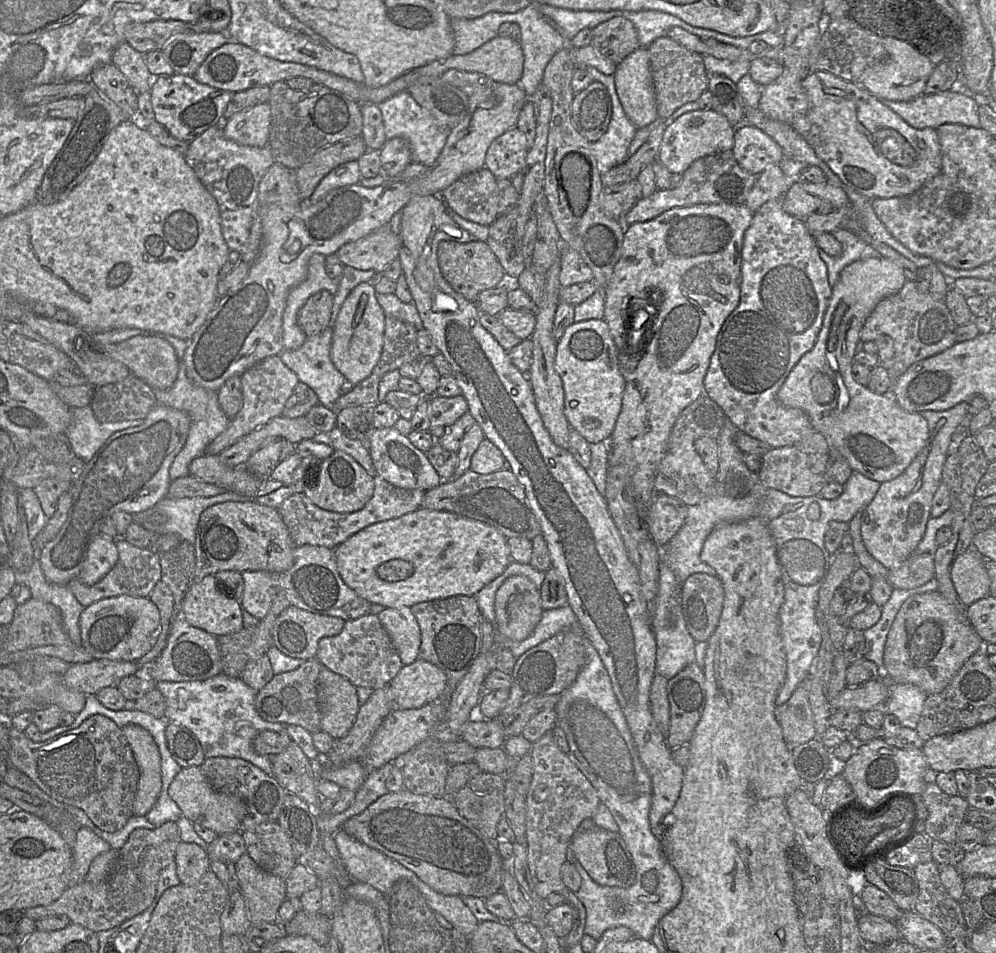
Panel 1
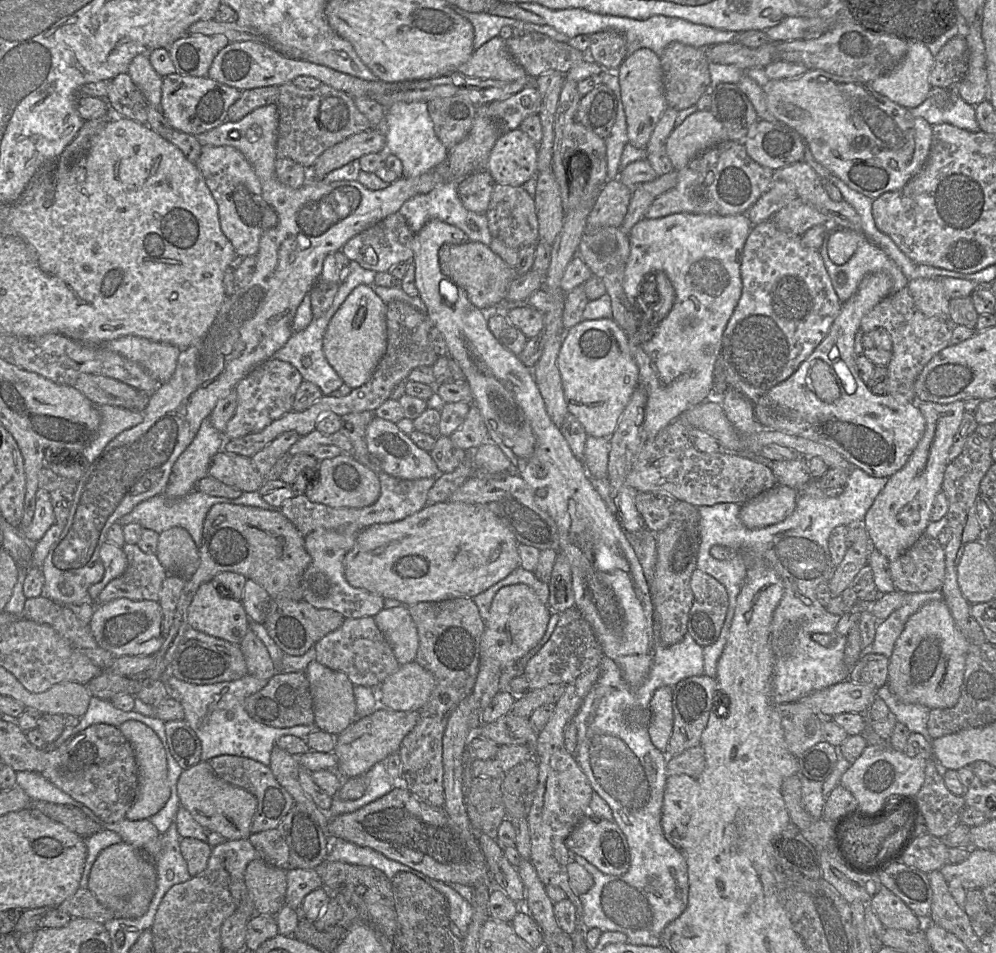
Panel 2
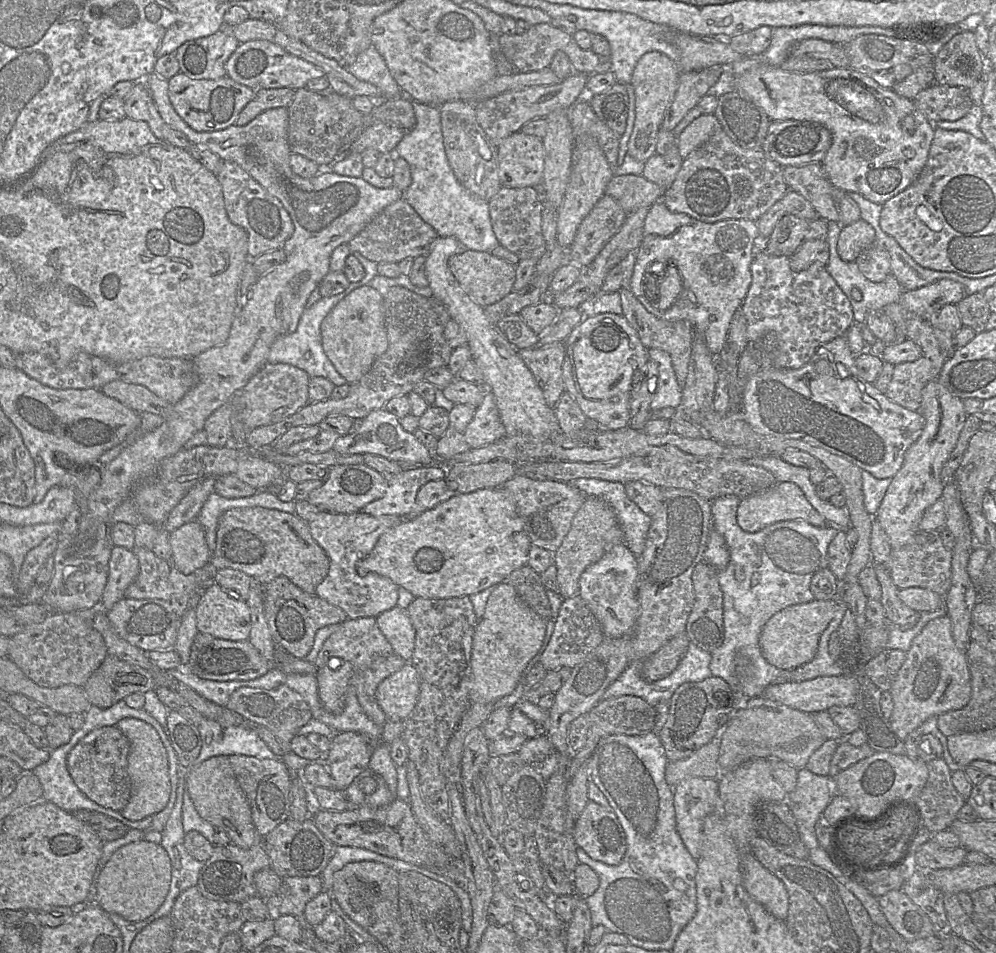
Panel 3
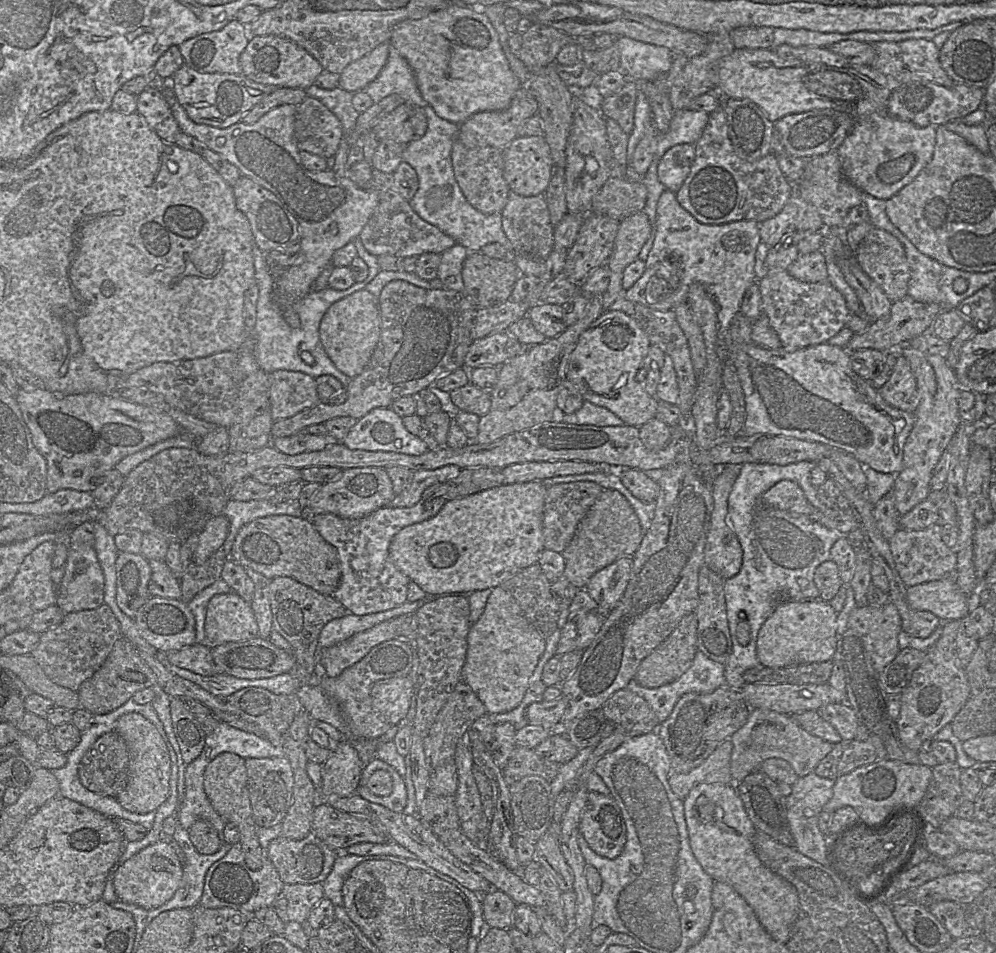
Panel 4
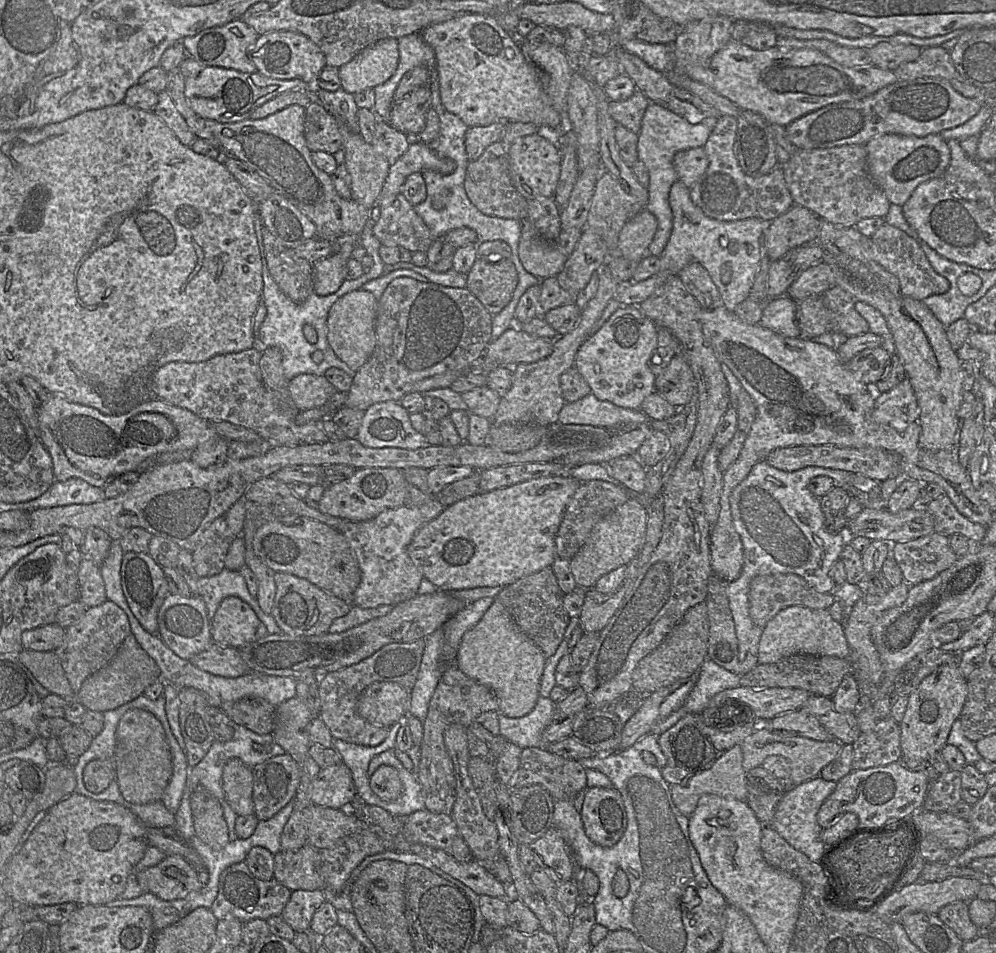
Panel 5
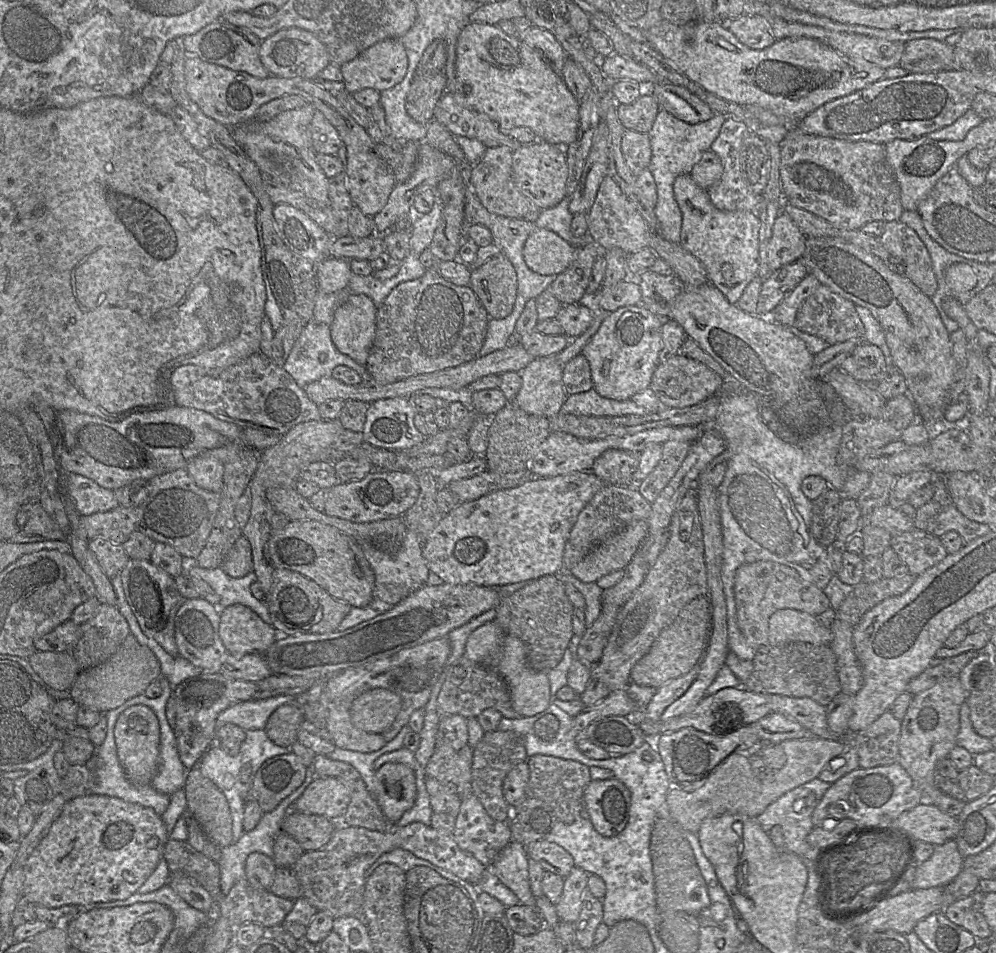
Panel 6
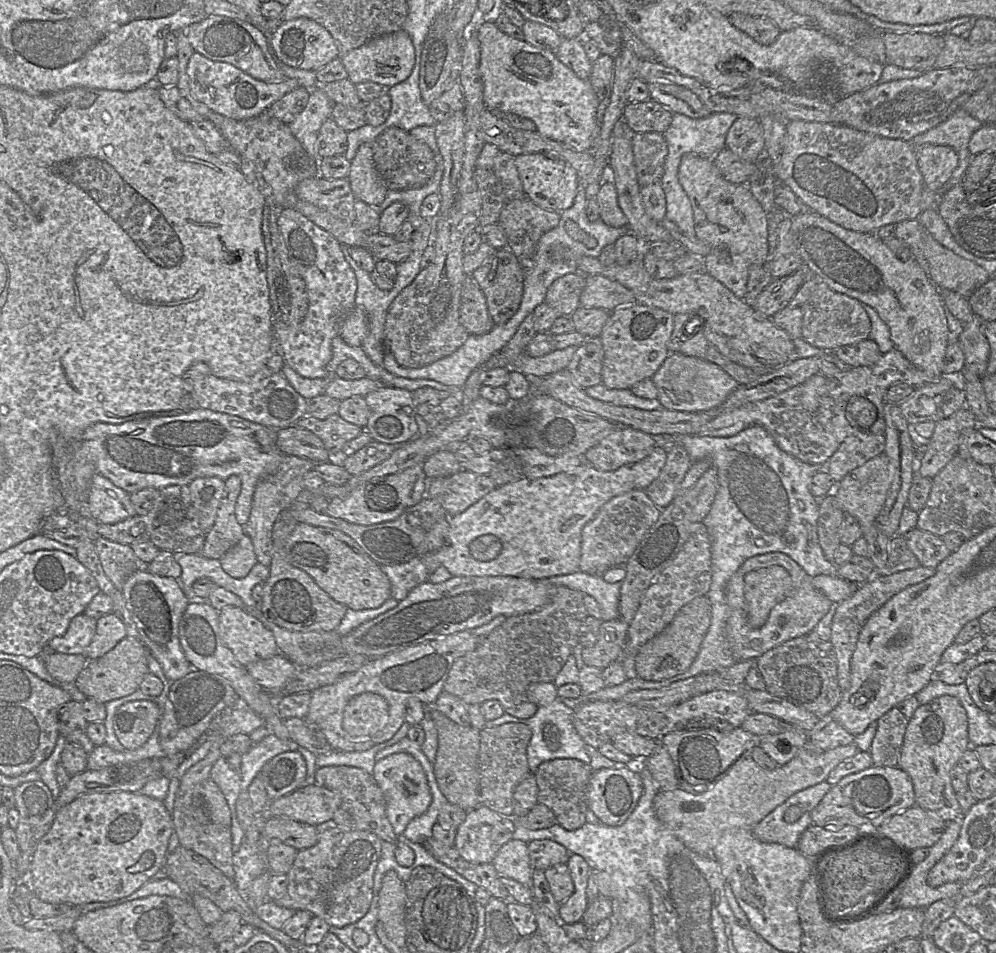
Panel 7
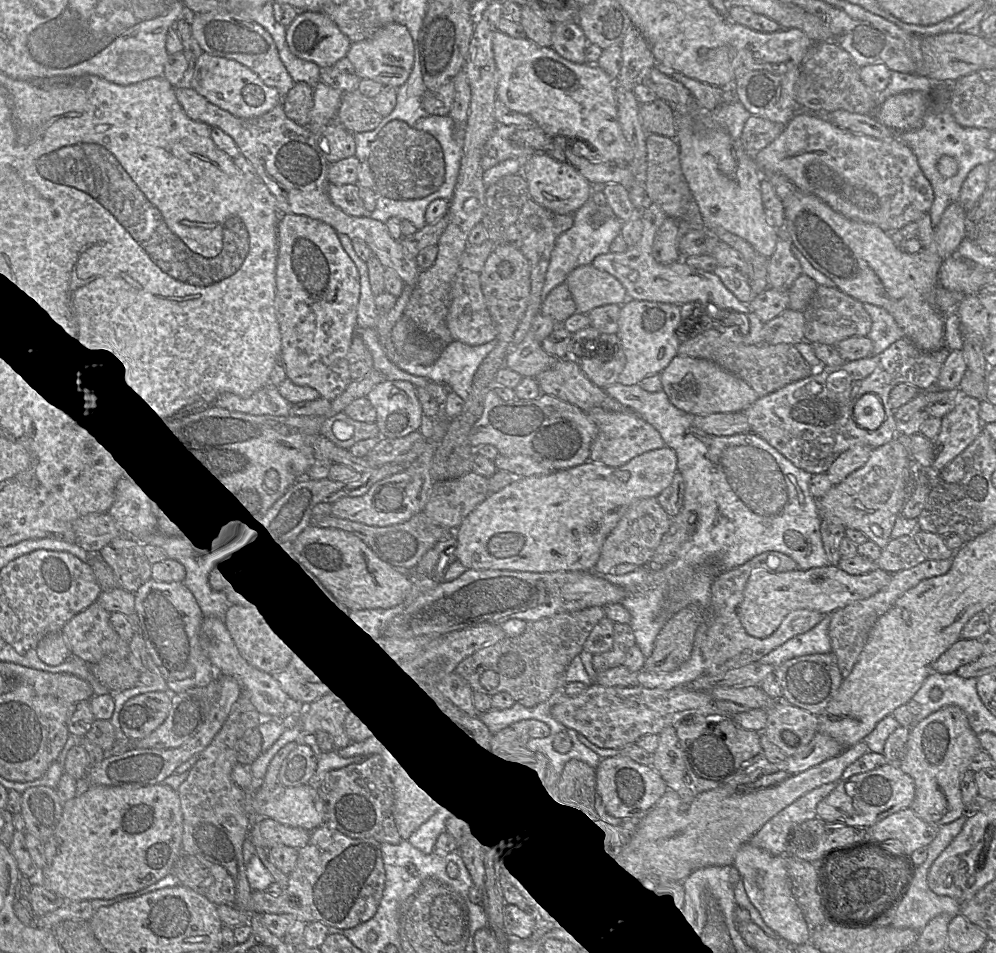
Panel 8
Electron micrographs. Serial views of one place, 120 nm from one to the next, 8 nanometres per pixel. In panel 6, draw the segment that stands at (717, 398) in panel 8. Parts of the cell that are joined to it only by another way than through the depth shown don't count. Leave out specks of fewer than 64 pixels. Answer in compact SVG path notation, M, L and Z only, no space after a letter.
M680 352L655 369L650 389L655 393L663 408L682 409L704 402L717 394L723 379L705 364L688 358Z

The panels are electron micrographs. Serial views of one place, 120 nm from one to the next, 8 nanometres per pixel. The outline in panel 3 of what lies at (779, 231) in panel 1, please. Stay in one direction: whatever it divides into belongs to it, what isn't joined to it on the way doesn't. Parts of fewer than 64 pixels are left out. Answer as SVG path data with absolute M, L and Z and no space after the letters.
M765 251L754 253L751 263L751 284L740 306L746 320L746 349L756 353L761 368L767 369L799 369L809 362L818 347L839 336L845 336L854 323L850 301L819 262L809 268L794 272L790 268L790 257L772 256Z

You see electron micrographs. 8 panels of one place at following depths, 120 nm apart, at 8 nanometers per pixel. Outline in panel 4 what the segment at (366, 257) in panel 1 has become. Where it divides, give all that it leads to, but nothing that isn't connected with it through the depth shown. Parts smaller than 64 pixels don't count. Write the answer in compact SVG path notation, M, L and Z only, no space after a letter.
M382 189L380 201L362 229L358 238L364 248L372 255L393 255L401 258L420 256L424 253L441 254L456 244L456 241L436 226L423 220L395 189Z

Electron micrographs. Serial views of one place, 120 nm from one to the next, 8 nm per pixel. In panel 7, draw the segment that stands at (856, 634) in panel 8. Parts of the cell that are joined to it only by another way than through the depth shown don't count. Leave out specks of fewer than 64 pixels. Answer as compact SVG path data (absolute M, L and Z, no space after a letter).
M919 566L914 569L896 572L888 576L874 575L865 583L859 585L852 596L834 606L835 614L832 619L830 642L835 650L837 680L842 691L847 690L850 686L851 658L856 648L859 633L867 619L895 594L910 585L926 580L933 576L935 572L936 570L933 567Z

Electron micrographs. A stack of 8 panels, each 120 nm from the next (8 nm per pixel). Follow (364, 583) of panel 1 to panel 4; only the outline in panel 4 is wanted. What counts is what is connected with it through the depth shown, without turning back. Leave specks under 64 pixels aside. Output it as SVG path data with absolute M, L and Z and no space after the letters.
M541 481L503 484L449 500L433 518L400 530L391 541L390 559L428 596L471 594L500 586L523 569L538 563L545 549L543 517L547 487Z

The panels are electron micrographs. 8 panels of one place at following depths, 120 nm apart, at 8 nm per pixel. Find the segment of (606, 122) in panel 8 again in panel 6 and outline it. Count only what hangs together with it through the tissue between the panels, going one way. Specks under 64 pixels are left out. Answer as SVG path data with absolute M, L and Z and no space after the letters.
M470 23L461 31L456 45L455 71L456 90L453 94L455 95L456 100L465 107L473 108L479 112L485 113L491 120L496 122L499 127L528 127L538 136L538 140L543 140L553 145L569 145L576 140L579 127L580 102L569 91L561 74L556 73L539 55L528 48L523 41L508 36L499 29L497 25Z

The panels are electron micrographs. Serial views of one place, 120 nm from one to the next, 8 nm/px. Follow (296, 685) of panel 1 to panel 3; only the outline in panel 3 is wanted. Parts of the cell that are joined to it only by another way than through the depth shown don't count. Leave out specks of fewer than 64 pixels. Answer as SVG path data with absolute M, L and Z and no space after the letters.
M286 683L274 689L239 688L231 694L225 707L240 714L249 723L267 728L276 737L283 754L291 751L292 739L297 735L298 730L312 718L308 704Z

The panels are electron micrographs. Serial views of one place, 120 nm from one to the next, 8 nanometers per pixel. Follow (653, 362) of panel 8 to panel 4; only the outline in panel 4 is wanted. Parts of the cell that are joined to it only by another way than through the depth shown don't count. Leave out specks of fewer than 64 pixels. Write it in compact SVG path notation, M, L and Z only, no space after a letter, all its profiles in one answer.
M618 310L604 311L580 335L575 349L572 351L572 353L569 356L567 372L566 372L566 380L569 380L576 386L576 388L581 393L584 401L589 401L597 406L607 408L612 413L614 413L616 416L618 416L624 422L625 425L640 427L640 426L644 425L645 423L647 423L648 421L655 418L656 412L657 412L657 407L658 407L658 401L659 401L656 398L649 396L648 393L645 391L645 379L642 382L639 382L636 380L636 374L637 374L638 370L640 369L644 358L647 356L650 346L651 346L651 344L649 342L649 339L648 339L646 333L642 330L642 328L639 326L637 321L633 318L633 316L629 316L629 315L625 314L624 312L618 311Z

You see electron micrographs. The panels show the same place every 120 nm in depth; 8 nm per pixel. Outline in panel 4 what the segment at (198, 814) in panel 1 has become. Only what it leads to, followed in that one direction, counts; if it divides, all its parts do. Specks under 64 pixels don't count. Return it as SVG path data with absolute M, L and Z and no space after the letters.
M224 752L213 759L205 769L204 790L214 810L227 822L237 826L240 833L240 847L246 865L251 870L259 870L263 866L264 850L257 835L257 828L247 786L245 759L234 753Z

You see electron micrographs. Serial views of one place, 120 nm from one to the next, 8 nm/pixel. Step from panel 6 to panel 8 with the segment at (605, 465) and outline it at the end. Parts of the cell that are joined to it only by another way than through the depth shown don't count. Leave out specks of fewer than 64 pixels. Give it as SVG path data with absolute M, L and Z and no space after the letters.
M594 408L586 413L597 426L597 435L590 449L589 461L619 467L641 454L665 447L660 433L633 411L613 412Z

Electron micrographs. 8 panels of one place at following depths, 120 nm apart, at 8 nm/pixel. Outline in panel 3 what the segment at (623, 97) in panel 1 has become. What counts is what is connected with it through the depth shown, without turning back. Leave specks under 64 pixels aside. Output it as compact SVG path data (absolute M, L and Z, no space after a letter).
M658 51L645 53L638 60L631 85L635 91L635 122L627 144L627 153L645 162L656 153L657 135L666 110L671 105L678 88L680 69L676 63Z

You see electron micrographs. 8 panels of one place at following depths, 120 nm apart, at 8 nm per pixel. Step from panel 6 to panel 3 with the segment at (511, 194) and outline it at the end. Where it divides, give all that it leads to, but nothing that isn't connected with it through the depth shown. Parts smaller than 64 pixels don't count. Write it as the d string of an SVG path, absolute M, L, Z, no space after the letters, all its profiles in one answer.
M450 101L439 107L443 144L447 159L458 182L475 197L489 202L502 188L497 167L497 146L477 122L474 104Z

